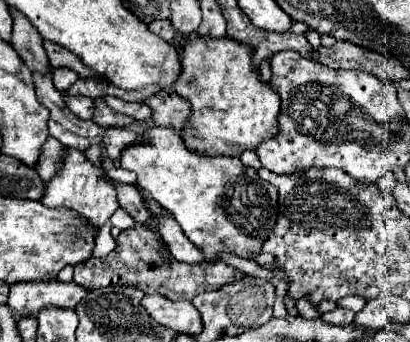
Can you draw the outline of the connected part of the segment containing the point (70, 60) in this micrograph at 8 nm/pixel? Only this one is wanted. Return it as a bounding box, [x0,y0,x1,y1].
[42,39,96,77]

